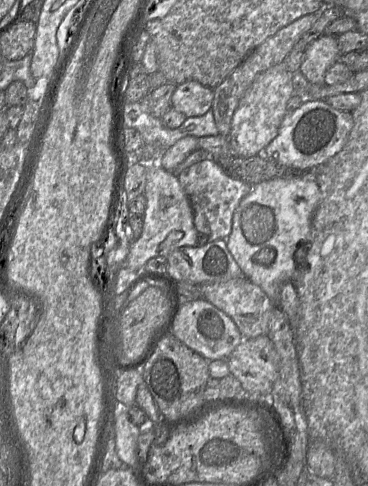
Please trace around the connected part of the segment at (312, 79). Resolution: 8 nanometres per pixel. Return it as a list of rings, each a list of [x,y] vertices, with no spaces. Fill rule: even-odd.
[[[319,37],[307,47],[300,71],[311,85],[325,84],[327,70],[339,61],[341,55],[336,37]]]

